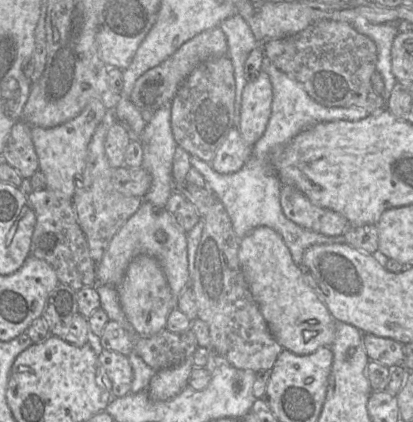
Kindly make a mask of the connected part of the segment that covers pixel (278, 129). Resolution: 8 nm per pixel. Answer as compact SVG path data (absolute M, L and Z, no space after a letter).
M265 55L261 71L268 74L272 84L271 116L263 135L252 146L251 155L245 165L237 172L220 174L210 163L195 156L190 156L190 163L202 175L206 186L223 204L238 239L242 239L258 226L270 227L281 235L294 263L301 268L303 254L310 246L346 242L343 234L325 236L295 224L284 215L280 205L281 182L275 170L277 156L293 137L315 124L338 120L358 121L370 114L363 108L325 107L317 103L299 82L278 70Z

